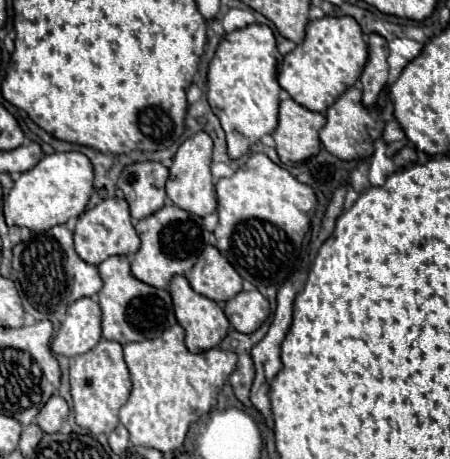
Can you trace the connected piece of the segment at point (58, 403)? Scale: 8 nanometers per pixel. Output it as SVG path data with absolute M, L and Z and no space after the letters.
M58 393L50 397L50 401L40 409L38 417L36 417L36 423L40 425L42 431L46 433L56 433L60 431L62 423L66 421L68 417L68 403L66 399L62 399Z

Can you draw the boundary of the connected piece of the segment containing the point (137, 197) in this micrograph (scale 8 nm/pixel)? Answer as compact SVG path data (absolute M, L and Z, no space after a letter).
M132 163L122 169L118 187L130 205L130 215L134 219L144 219L164 205L164 191L154 185L152 163Z

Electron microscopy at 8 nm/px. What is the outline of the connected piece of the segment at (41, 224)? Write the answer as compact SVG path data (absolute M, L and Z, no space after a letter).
M64 151L46 155L36 167L22 173L12 191L4 199L2 211L8 227L28 227L32 231L46 231L54 225L66 223L70 217L78 217L92 195L94 167L90 159L80 151Z

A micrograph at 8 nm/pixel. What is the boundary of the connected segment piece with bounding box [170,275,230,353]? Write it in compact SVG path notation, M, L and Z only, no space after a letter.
M176 275L172 279L172 283L170 283L170 295L172 295L172 301L174 301L176 319L178 319L178 323L186 331L186 347L192 353L200 353L200 351L208 351L208 349L218 347L220 341L226 337L228 327L230 327L230 323L228 323L222 307L216 301L212 301L212 299L196 293L190 287L190 283L188 283L188 279L184 275Z

